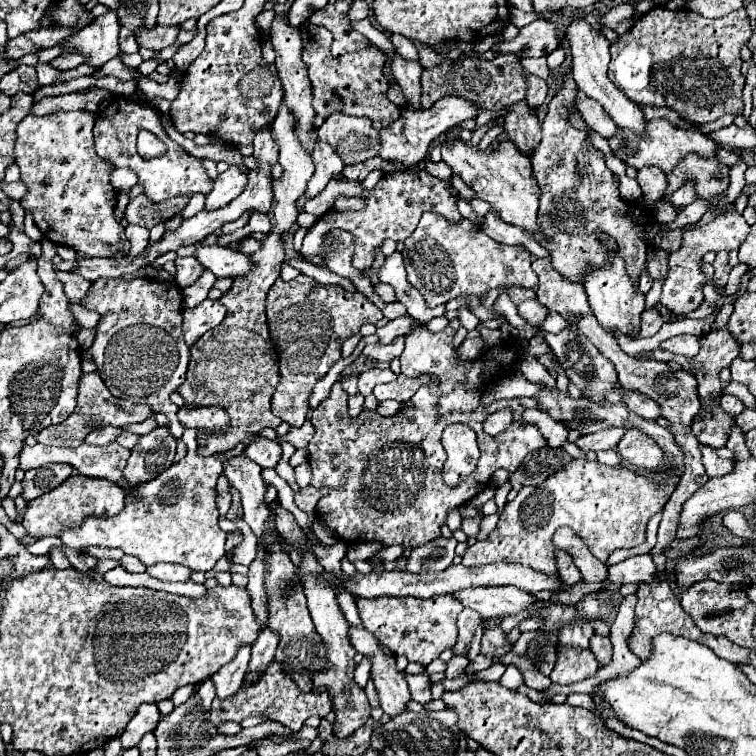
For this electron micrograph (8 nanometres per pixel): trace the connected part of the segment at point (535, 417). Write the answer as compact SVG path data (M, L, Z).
M538 409L524 411L522 419L526 423L538 425L538 429L542 431L542 435L548 439L550 447L562 447L568 441L568 429L560 421L554 421L550 415L546 415L546 413L538 411Z

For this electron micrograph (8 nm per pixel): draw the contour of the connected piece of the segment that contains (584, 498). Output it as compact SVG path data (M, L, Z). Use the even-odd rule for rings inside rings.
M574 459L566 469L554 473L544 485L522 487L514 501L500 511L496 529L484 539L470 545L462 563L478 567L488 563L520 563L556 575L556 545L552 541L558 527L570 527L602 563L614 549L638 547L646 541L646 525L650 517L660 513L678 485L678 477L668 481L652 481L624 467L608 467L598 461Z

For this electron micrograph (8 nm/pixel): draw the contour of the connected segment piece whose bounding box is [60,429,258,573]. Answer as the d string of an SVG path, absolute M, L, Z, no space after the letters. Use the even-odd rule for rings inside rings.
M186 429L182 435L182 441L188 447L188 453L182 461L170 465L170 469L166 469L164 473L160 473L154 481L148 481L144 485L138 487L138 499L128 499L126 501L126 509L114 517L108 519L100 519L100 517L88 517L84 521L82 527L78 529L64 529L64 533L60 535L62 541L68 547L74 549L86 549L90 545L102 545L102 547L120 547L124 553L136 555L144 565L154 565L160 561L168 561L168 563L180 563L190 567L193 572L208 572L214 568L217 561L225 555L226 533L218 527L218 509L216 509L216 479L222 475L224 471L224 461L232 459L234 455L240 455L248 447L248 445L256 440L255 435L246 441L246 443L238 443L234 449L226 451L226 453L216 453L210 457L200 457L196 453L196 435L194 429Z

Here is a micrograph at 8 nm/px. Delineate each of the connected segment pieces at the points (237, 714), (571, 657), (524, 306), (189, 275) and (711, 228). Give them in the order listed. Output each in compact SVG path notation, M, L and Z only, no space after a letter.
M274 661L270 665L270 669L266 669L266 673L252 687L240 689L238 693L234 693L232 697L228 697L224 701L214 699L212 709L210 709L210 721L214 725L226 723L226 721L240 723L242 719L252 717L252 715L268 715L270 719L288 725L292 731L300 731L302 725L304 725L304 721L308 717L312 717L312 715L326 717L330 713L330 709L332 709L332 699L330 699L328 691L324 691L324 693L312 693L312 695L302 695L296 689L296 683L288 675L284 675L282 665L278 665Z
M562 649L558 661L550 673L552 683L558 685L572 685L584 681L586 677L594 675L600 669L598 661L590 651L582 649Z
M537 298L527 299L520 303L517 308L520 317L526 319L528 323L532 323L532 325L536 325L536 323L540 325L548 317L548 313L550 313L550 309L542 307L542 303Z
M176 257L176 279L180 287L192 285L202 275L202 265L196 257Z
M712 203L712 207L728 207L728 213L716 217L708 225L702 225L702 227L696 227L696 229L690 229L690 231L684 231L682 247L676 253L672 253L672 257L670 257L670 273L668 273L666 281L664 281L660 303L664 307L668 307L676 315L686 315L686 313L698 309L700 303L702 303L702 299L704 299L704 295L700 291L700 285L706 283L706 279L704 279L704 275L700 271L700 259L704 257L704 253L708 253L708 251L722 251L722 249L724 251L730 251L734 247L738 249L740 243L748 235L750 225L744 221L744 217L730 203Z

